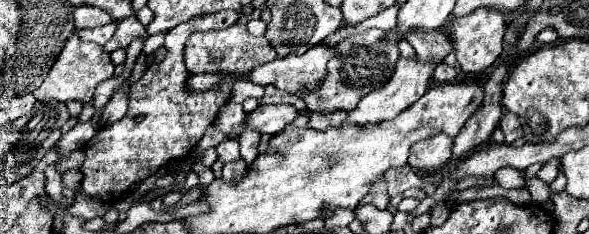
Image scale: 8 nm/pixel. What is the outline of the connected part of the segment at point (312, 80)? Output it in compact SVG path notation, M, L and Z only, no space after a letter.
M320 44L302 56L290 54L290 58L276 58L264 66L256 66L248 74L232 74L232 82L248 80L260 86L272 84L278 90L304 96L306 88L312 90L326 76L326 62L332 56L334 48Z

